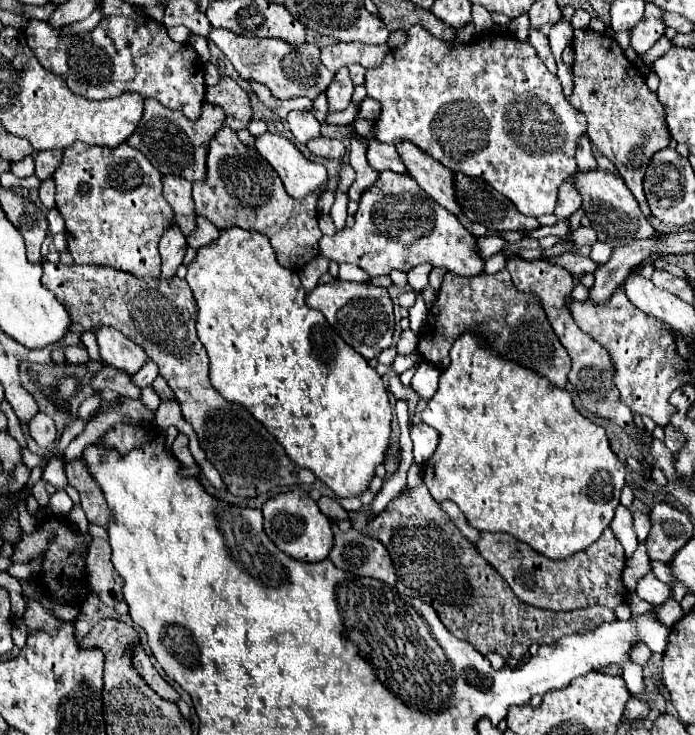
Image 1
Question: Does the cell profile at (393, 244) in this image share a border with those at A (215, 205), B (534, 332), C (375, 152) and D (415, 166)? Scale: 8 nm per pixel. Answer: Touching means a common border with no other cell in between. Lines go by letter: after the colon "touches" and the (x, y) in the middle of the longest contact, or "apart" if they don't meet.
A: touches (317, 244)
B: touches (465, 276)
C: touches (393, 172)
D: touches (430, 196)

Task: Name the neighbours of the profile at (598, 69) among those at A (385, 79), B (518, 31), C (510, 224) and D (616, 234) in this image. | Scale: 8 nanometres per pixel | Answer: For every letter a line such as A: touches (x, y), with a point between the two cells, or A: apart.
A: touches (579, 112)
B: apart
C: apart
D: touches (632, 196)

